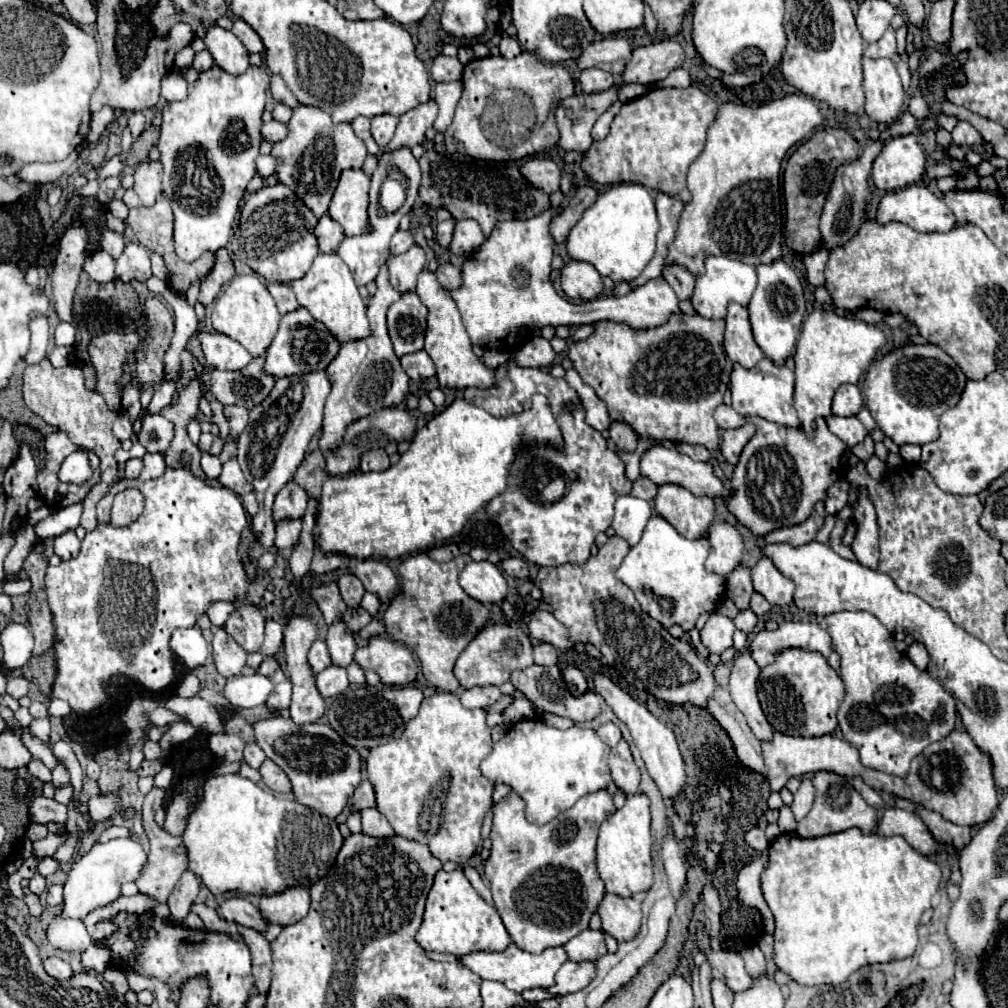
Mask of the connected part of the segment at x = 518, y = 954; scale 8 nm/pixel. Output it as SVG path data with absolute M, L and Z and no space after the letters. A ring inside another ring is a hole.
M514 943L508 945L506 951L500 953L488 953L488 951L474 951L474 953L466 953L458 957L462 961L464 967L468 967L470 971L474 971L480 979L488 979L488 981L500 981L504 983L508 989L520 993L524 989L534 989L534 987L550 987L554 983L554 975L560 969L560 965L568 959L564 947L552 947L548 951L542 951L538 955L520 951Z

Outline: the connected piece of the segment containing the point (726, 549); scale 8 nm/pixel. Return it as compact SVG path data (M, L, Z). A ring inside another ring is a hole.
M712 523L708 529L708 541L710 541L710 555L706 561L708 571L716 571L720 575L730 575L732 567L740 563L744 541L736 527L730 523Z

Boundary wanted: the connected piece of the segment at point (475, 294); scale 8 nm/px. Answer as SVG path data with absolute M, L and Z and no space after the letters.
M550 215L530 219L508 219L494 225L496 229L462 265L462 285L448 291L458 305L470 341L480 347L514 353L528 339L512 339L512 335L528 335L546 325L586 325L602 319L628 323L636 329L650 329L666 323L678 311L678 297L662 279L650 279L624 297L598 297L580 305L562 299L550 283L550 263L554 241L548 233Z

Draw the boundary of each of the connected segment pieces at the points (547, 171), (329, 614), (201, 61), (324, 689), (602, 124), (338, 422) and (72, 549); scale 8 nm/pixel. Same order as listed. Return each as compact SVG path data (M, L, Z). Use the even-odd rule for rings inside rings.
M530 157L520 167L520 173L544 193L552 193L560 187L560 169L558 165L548 157Z
M322 583L322 585L314 587L312 599L316 601L318 609L322 611L326 625L334 625L334 623L342 621L344 611L346 611L346 603L342 601L336 583Z
M204 49L204 51L196 53L196 57L194 57L194 69L208 71L210 67L212 67L212 55L210 55L210 51Z
M326 667L324 671L320 671L320 675L316 675L316 687L318 687L318 693L324 697L324 699L332 699L336 695L340 695L342 691L346 691L348 687L348 679L346 679L346 669L342 667Z
M616 103L610 111L606 111L606 113L596 121L596 125L594 125L594 129L592 129L592 137L594 137L594 139L604 139L604 137L608 135L610 123L612 123L612 119L614 119L618 107L620 107L620 103Z
M384 265L384 271L380 271L380 275L376 277L378 291L368 301L368 319L370 319L370 325L372 325L372 337L352 341L352 343L344 343L340 347L338 355L334 357L334 361L326 367L326 373L328 373L330 383L332 383L332 391L326 399L322 439L318 443L318 451L312 453L310 457L306 457L306 461L300 465L300 471L296 473L296 479L294 479L296 483L300 483L308 491L310 497L320 497L320 487L322 487L324 479L328 477L328 473L324 471L324 449L336 449L338 447L346 425L364 417L364 415L370 415L372 411L392 407L392 405L400 405L408 395L408 375L400 367L400 359L396 357L396 353L392 349L386 319L388 307L396 299L400 299L400 293L396 293L392 289L392 285L388 283L388 271L386 269L388 267Z
M66 531L64 535L56 537L56 543L54 543L54 551L60 559L68 561L68 559L74 559L78 553L80 553L80 539L76 537L74 531Z

